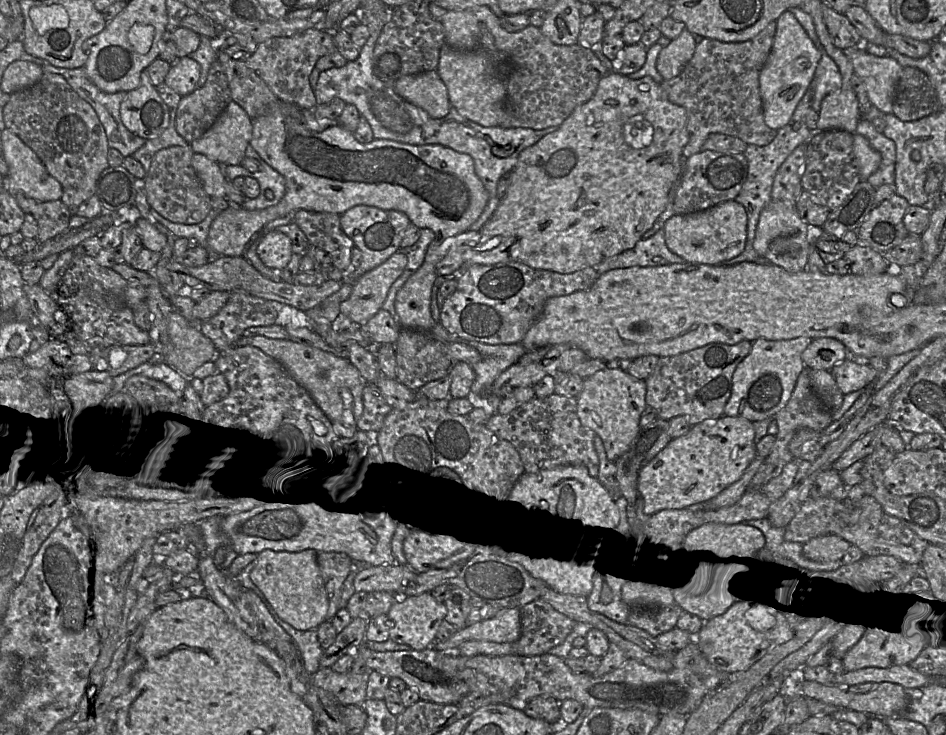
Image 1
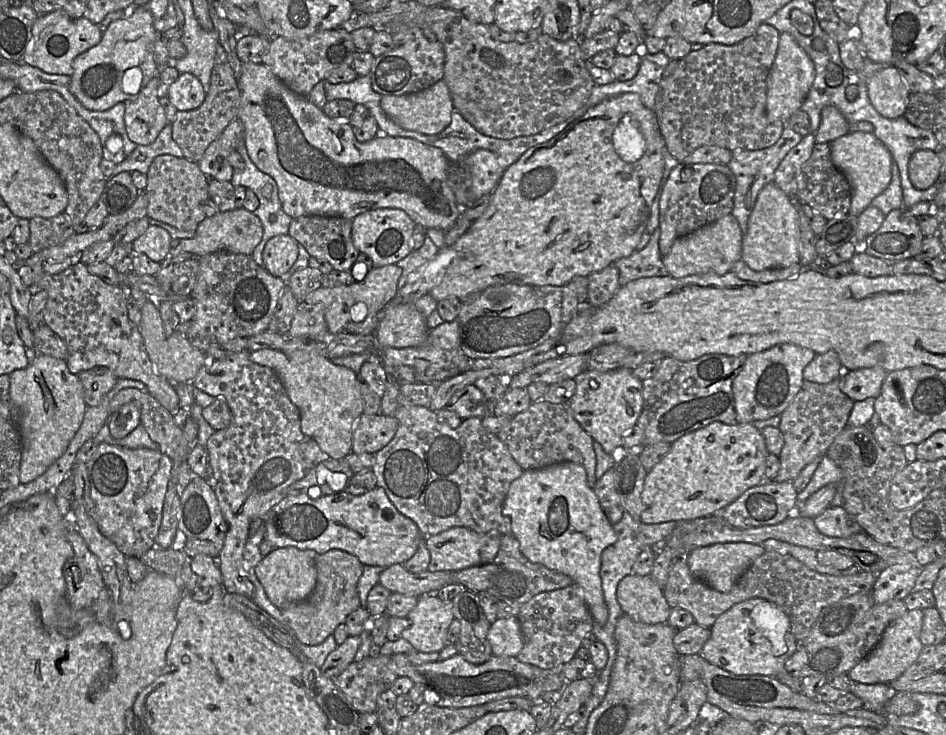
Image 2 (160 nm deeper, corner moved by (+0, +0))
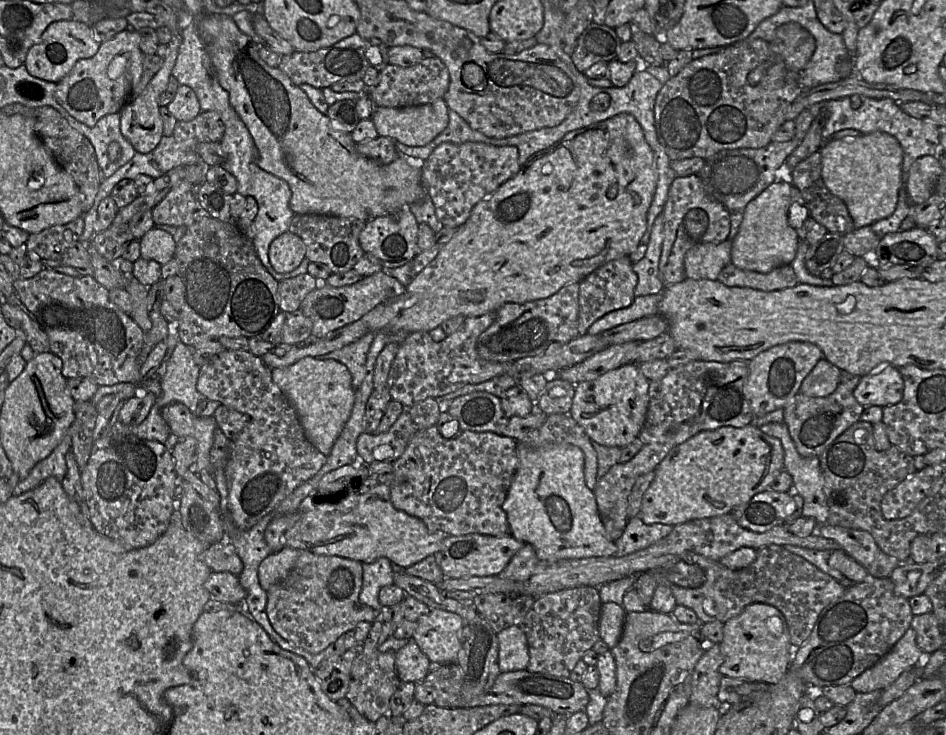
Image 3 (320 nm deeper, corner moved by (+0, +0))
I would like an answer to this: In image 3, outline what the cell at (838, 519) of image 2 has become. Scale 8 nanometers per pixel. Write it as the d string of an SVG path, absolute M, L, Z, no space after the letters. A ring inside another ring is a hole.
M825 523L818 526L817 533L837 542L840 549L861 564L872 577L890 578L892 571L900 564L895 557L884 553L867 531Z

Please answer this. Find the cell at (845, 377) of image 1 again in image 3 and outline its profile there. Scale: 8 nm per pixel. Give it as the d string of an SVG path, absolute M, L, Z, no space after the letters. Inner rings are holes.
M883 365L871 373L861 376L854 390L856 400L864 407L885 407L901 401L904 380L899 368Z

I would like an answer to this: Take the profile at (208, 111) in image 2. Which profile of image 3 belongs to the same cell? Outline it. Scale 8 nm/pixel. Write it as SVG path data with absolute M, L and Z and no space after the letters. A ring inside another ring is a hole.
M201 111L190 121L178 121L173 136L179 144L196 152L196 147L202 142L220 142L225 132L225 126L220 114L216 111Z

